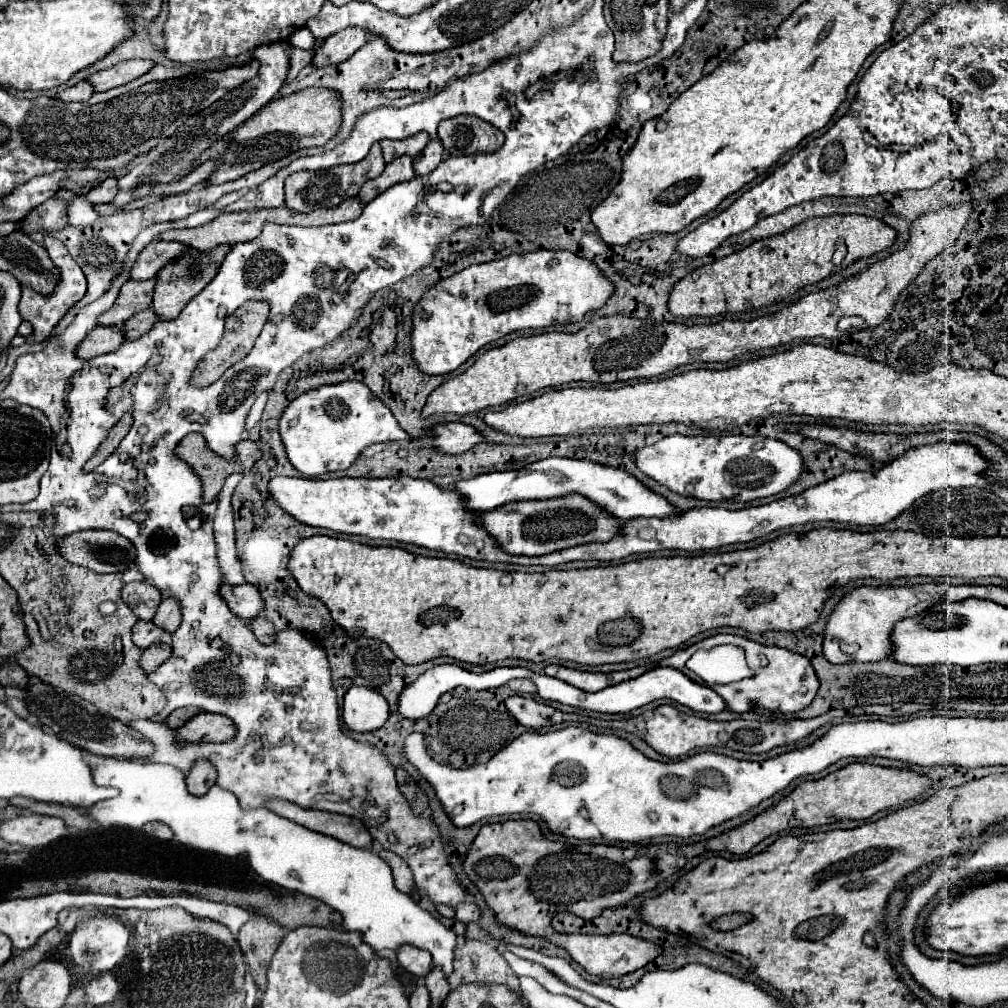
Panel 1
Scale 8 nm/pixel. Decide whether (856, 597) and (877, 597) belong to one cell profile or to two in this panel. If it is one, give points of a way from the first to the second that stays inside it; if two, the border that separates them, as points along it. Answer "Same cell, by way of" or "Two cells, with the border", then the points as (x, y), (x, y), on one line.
Same cell, by way of (867, 596)

